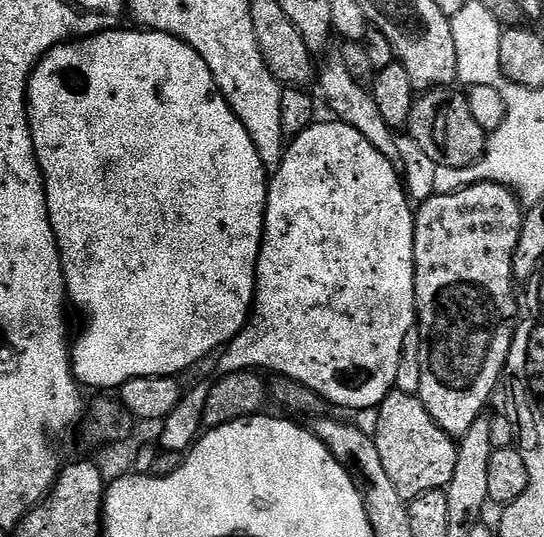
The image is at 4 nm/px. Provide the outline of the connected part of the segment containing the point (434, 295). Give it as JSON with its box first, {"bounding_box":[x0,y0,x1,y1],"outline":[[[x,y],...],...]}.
{"bounding_box":[414,181,525,439],"outline":[[[480,181],[477,185],[465,185],[463,189],[456,189],[453,193],[433,192],[432,197],[425,199],[415,210],[416,226],[414,227],[414,263],[416,264],[416,320],[418,332],[422,338],[422,383],[420,384],[419,399],[430,411],[434,420],[444,428],[454,439],[463,438],[466,431],[485,412],[488,400],[496,389],[496,384],[501,384],[504,376],[504,365],[508,362],[512,341],[516,338],[518,324],[518,297],[516,301],[516,284],[518,278],[512,260],[520,242],[520,232],[524,226],[525,210],[520,210],[522,201],[513,190],[506,185],[498,185],[495,181]]]}

